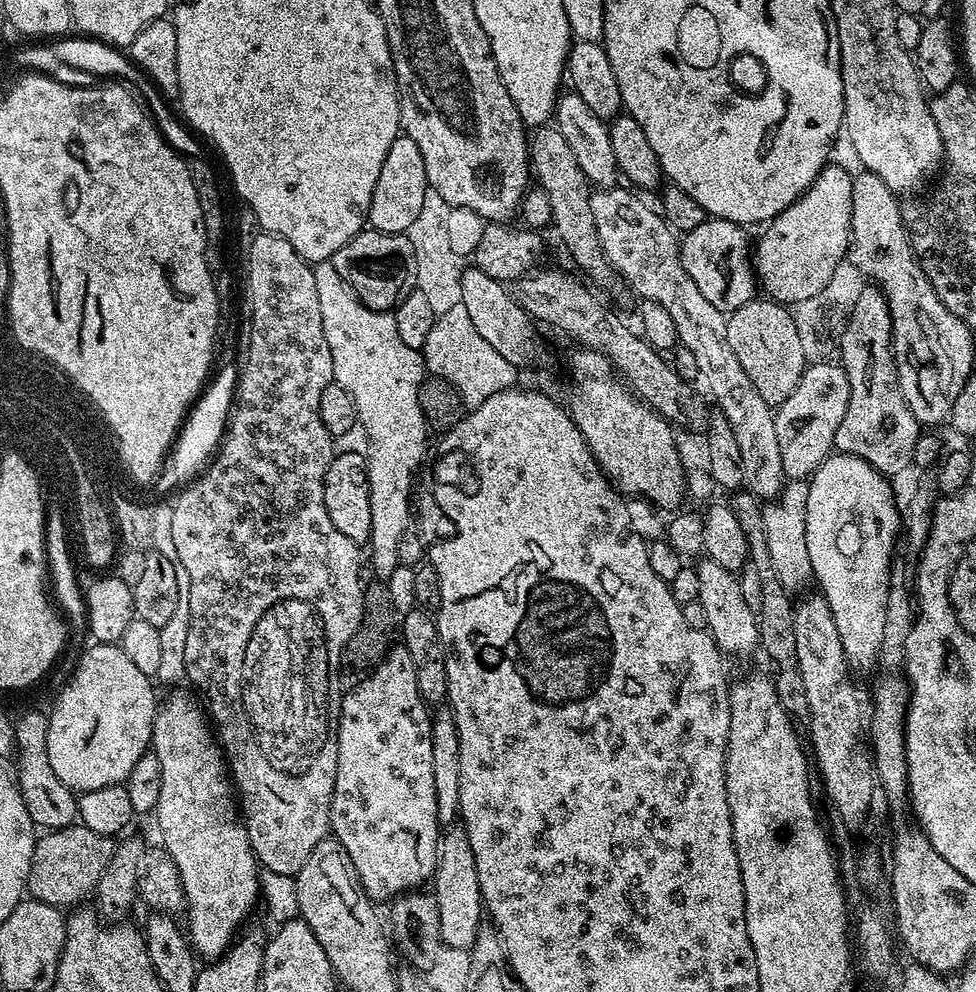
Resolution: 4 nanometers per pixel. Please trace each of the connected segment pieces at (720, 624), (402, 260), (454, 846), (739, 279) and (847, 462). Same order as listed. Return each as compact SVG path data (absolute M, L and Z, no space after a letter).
M707 558L701 559L699 563L695 565L698 574L698 600L702 611L706 613L707 631L716 639L716 644L725 657L748 656L752 651L756 652L761 647L757 613L746 606L737 573L726 570L726 566L718 566L718 562Z
M359 232L354 238L350 238L350 242L346 242L346 246L342 246L342 250L333 254L331 262L334 270L342 274L357 298L370 310L392 312L416 288L419 262L413 246L399 232Z
M463 823L450 824L443 829L436 851L436 874L430 881L430 888L438 902L443 943L447 947L449 944L452 948L471 949L486 909L478 886L478 862L474 862L474 850L470 850L470 838Z
M706 218L702 226L694 226L694 230L683 233L679 241L680 257L682 266L686 266L686 274L694 278L698 291L710 301L710 306L725 314L750 302L758 292L754 252L744 232L747 231L734 222Z
M833 454L826 457L822 466L812 473L809 484L809 494L806 501L806 554L810 554L812 579L819 595L826 598L830 606L830 614L834 614L834 626L838 626L838 638L842 638L842 650L846 654L846 662L853 673L868 672L876 664L880 656L880 647L884 644L884 635L888 632L888 591L892 588L892 551L896 548L896 535L902 532L902 512L896 509L896 500L892 497L889 477L883 476L874 466L870 466L860 456Z

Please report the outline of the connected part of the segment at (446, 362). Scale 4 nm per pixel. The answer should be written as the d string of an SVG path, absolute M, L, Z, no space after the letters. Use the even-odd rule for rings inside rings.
M452 306L446 314L436 317L434 326L430 326L430 335L426 337L422 349L425 369L433 376L440 376L460 391L460 398L465 409L471 410L482 406L488 398L513 387L517 383L518 370L478 330L474 330L474 322L470 322L470 314L466 314L466 306Z

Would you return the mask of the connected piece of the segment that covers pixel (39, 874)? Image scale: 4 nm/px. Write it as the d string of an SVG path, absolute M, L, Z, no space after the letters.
M79 822L68 828L45 831L34 846L36 859L28 875L27 895L61 910L67 909L67 904L76 906L87 901L84 899L95 893L96 884L110 862L113 847L109 837L94 834L94 830Z

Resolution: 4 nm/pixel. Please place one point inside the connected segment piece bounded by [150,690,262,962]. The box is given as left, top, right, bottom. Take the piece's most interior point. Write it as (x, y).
(201, 828)

